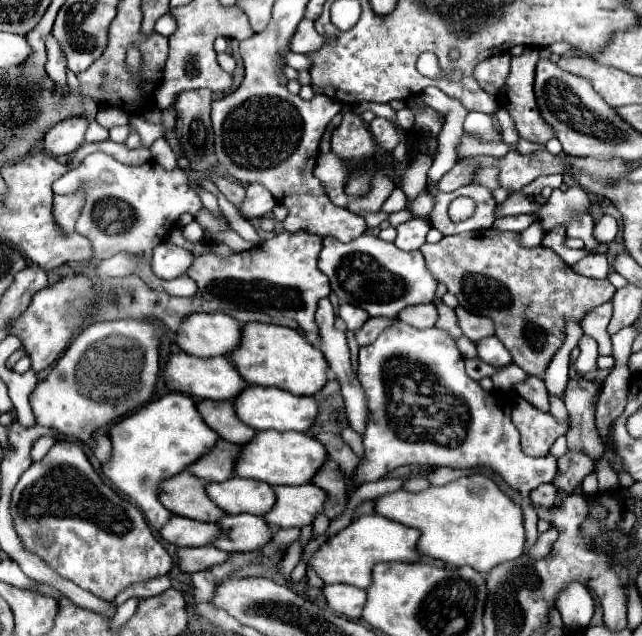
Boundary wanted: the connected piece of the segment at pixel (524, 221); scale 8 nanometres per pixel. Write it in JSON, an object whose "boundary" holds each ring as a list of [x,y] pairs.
{"boundary":[[[510,215],[496,219],[492,227],[500,231],[524,231],[528,225],[532,225],[532,221],[534,221],[532,215]]]}

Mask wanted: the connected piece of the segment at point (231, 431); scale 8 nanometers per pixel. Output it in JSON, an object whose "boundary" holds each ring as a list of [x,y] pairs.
{"boundary":[[[204,399],[198,405],[198,411],[202,415],[202,419],[224,439],[230,443],[238,443],[238,445],[246,445],[254,439],[254,435],[258,433],[254,427],[248,427],[246,423],[242,423],[234,411],[234,401],[210,401]]]}

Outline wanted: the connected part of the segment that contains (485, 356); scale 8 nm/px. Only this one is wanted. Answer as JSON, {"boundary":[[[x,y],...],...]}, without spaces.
{"boundary":[[[486,337],[482,341],[476,343],[478,345],[478,357],[490,365],[496,365],[496,363],[502,363],[502,365],[496,365],[496,367],[504,367],[508,363],[512,363],[512,357],[510,353],[506,351],[506,347],[500,343],[498,337]]]}

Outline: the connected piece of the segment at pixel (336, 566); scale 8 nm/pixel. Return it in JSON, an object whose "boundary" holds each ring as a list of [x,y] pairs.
{"boundary":[[[378,513],[376,515],[364,515],[356,521],[352,521],[340,533],[328,537],[328,541],[324,541],[318,547],[318,551],[312,555],[312,559],[308,561],[308,567],[312,567],[322,577],[322,581],[326,585],[346,583],[346,585],[366,589],[366,587],[370,587],[372,567],[376,563],[392,563],[392,561],[416,563],[420,559],[420,555],[416,551],[418,539],[420,539],[418,529],[406,527],[406,525],[396,523],[392,519],[386,519]]]}

